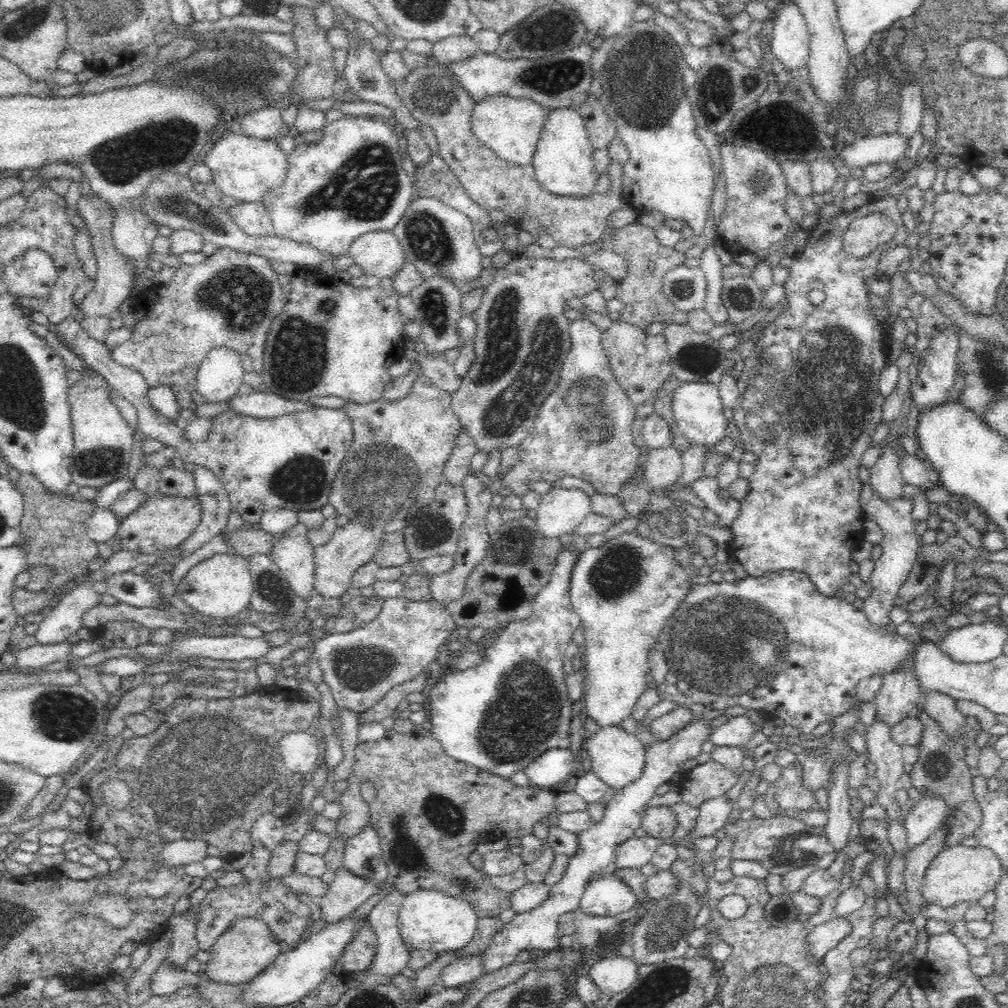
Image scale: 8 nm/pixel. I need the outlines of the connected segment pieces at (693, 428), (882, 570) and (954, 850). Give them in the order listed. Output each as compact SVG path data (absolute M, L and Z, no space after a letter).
M699 381L681 383L674 390L672 412L678 433L684 435L689 444L712 448L719 443L728 443L728 437L726 436L727 422L717 384Z
M865 483L861 491L861 507L864 517L875 522L883 532L882 555L874 562L875 565L868 581L871 592L863 600L863 611L876 628L888 630L892 628L888 614L892 612L892 608L896 605L898 592L900 592L904 581L908 578L908 574L910 574L910 570L912 570L912 566L914 566L914 562L920 554L922 544L920 535L914 531L916 526L914 519L912 519L913 500L901 497L888 503L872 491L869 483Z
M953 845L946 847L932 860L924 875L920 894L927 904L942 908L952 908L964 902L978 902L986 892L995 890L1002 873L998 857L988 848Z

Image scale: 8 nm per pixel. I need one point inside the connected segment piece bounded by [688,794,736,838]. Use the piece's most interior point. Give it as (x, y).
(714, 813)

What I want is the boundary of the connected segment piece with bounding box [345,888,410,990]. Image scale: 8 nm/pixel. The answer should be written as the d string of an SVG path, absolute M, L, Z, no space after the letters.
M388 888L385 892L385 897L379 901L375 907L370 911L369 916L366 918L375 929L377 936L377 949L373 963L362 974L362 976L345 977L346 989L348 988L361 988L362 990L372 990L378 986L386 986L386 984L395 984L391 982L395 977L402 977L402 970L408 967L408 960L410 960L410 951L406 948L405 942L402 940L398 928L398 911L403 896L403 892L398 892L395 888Z

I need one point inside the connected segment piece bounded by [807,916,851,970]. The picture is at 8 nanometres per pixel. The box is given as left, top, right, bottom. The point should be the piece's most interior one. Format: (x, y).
(821, 939)

